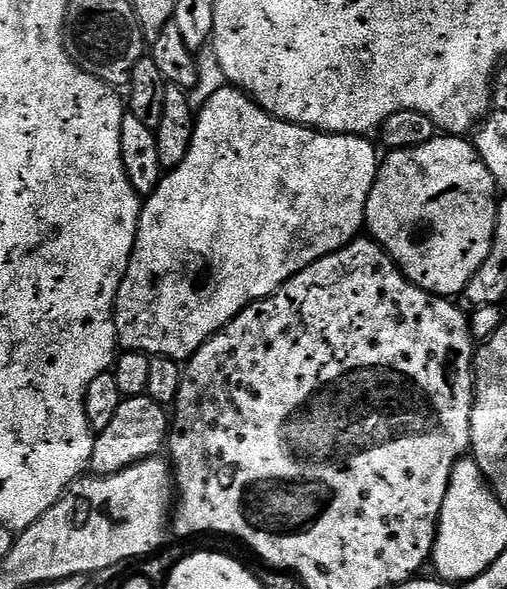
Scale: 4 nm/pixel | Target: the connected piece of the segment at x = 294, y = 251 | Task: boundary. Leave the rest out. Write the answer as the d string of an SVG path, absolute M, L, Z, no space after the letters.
M235 87L215 91L195 114L195 118L196 126L190 151L186 151L186 159L182 159L177 169L167 170L160 178L160 185L143 202L136 242L132 248L130 263L126 267L126 275L116 296L114 314L116 340L121 350L146 353L152 357L170 357L181 363L194 356L217 331L226 328L246 306L278 292L289 279L313 265L318 259L345 249L350 242L357 240L365 228L366 199L370 199L370 187L374 187L378 168L377 146L372 146L367 136L355 133L322 133L318 129L308 129L305 125L295 125L271 117L247 93Z

